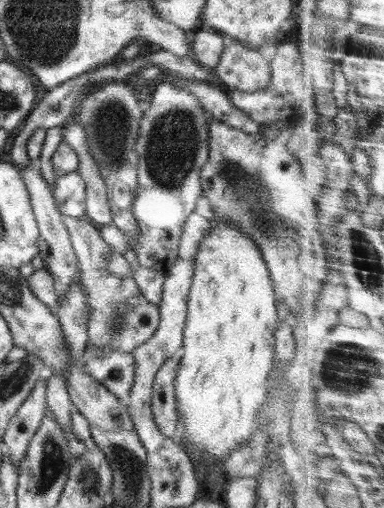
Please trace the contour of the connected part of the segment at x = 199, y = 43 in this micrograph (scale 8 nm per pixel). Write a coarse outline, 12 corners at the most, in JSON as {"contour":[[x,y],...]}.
{"contour":[[203,28],[190,34],[191,56],[217,66],[227,39]]}

